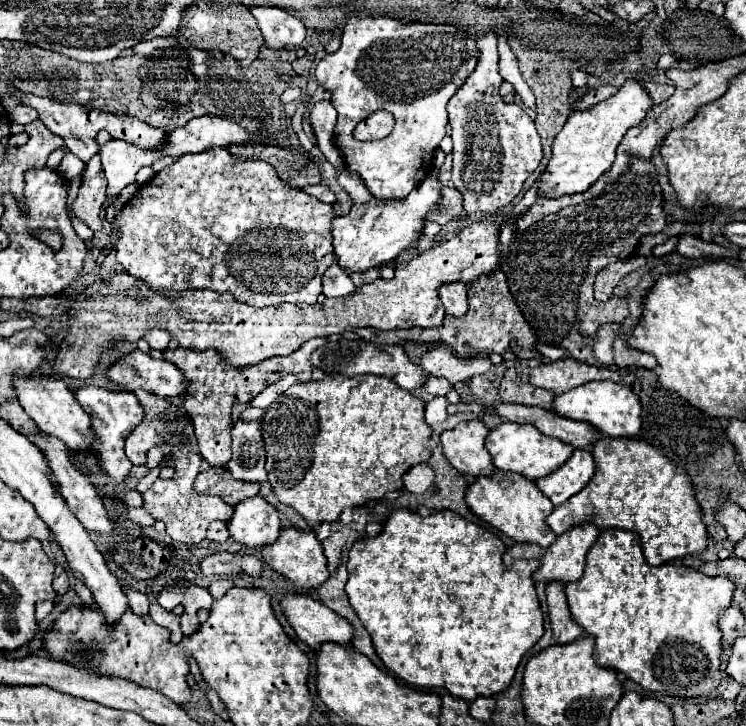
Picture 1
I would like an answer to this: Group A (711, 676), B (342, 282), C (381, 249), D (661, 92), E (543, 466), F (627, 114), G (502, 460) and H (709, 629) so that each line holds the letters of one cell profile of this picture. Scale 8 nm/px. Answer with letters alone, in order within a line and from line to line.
A H
B
C
D
E G
F

